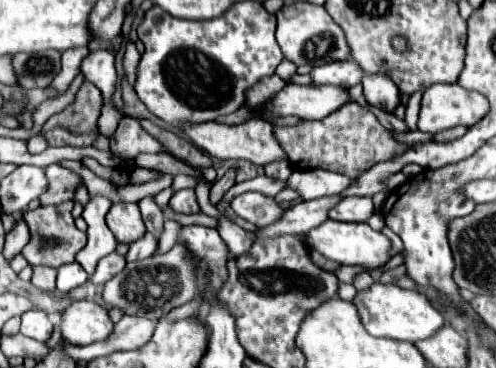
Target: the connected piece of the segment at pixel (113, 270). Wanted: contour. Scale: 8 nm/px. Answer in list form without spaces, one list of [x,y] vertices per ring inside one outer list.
[[[112,251],[110,255],[106,255],[98,267],[96,267],[96,273],[90,277],[90,281],[94,285],[104,285],[106,281],[110,281],[114,275],[118,275],[126,265],[126,259],[122,255],[118,255],[116,251]]]

